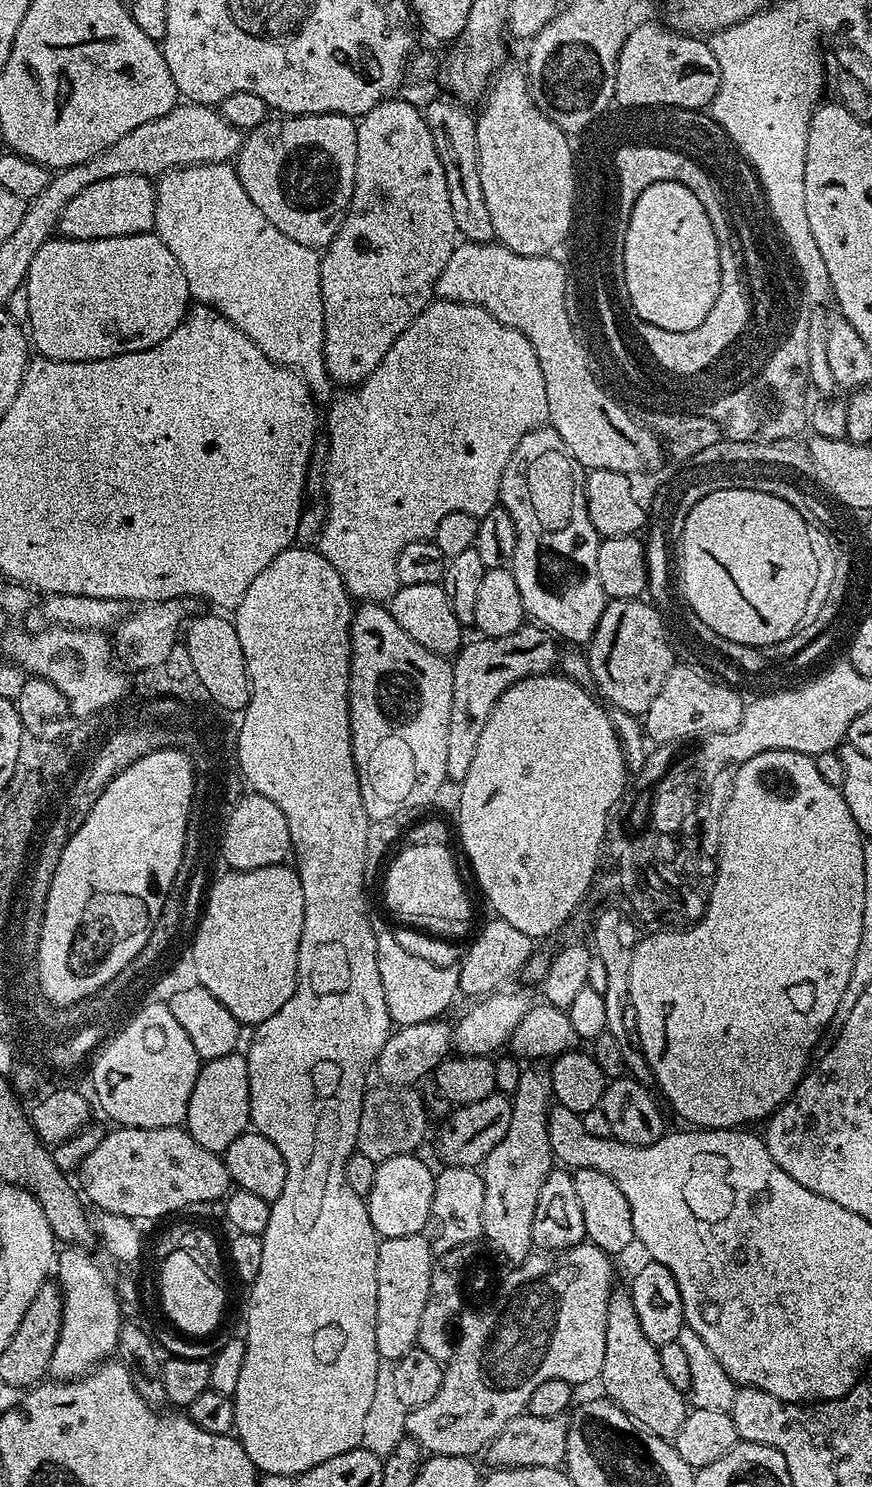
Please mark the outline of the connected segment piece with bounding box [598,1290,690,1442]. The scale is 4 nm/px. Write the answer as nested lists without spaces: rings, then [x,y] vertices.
[[[613,1290],[606,1306],[606,1358],[602,1358],[602,1370],[598,1377],[604,1383],[603,1395],[617,1404],[630,1418],[634,1418],[646,1430],[658,1434],[658,1438],[675,1441],[682,1422],[690,1411],[686,1396],[666,1378],[662,1371],[660,1350],[646,1338],[638,1313],[630,1302],[622,1304],[622,1296]]]

